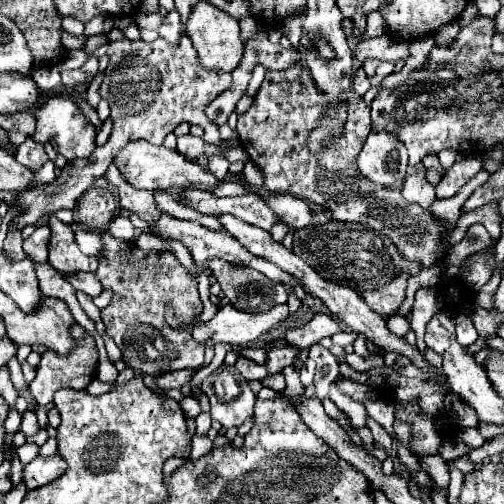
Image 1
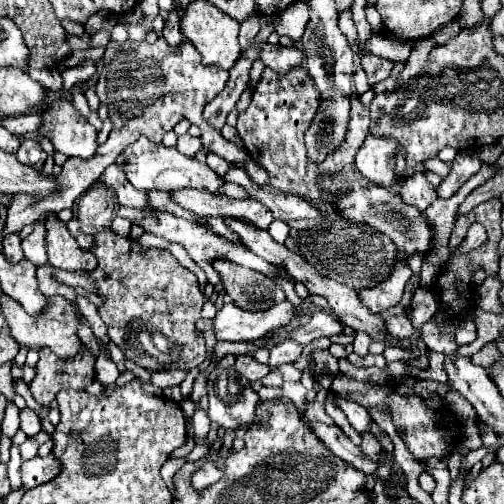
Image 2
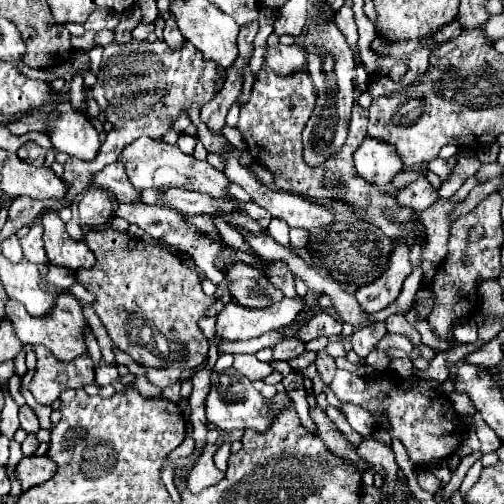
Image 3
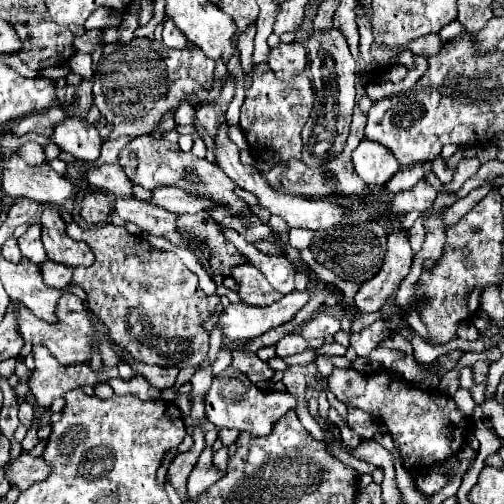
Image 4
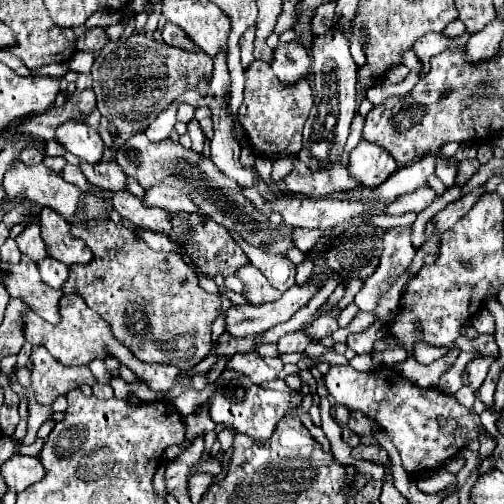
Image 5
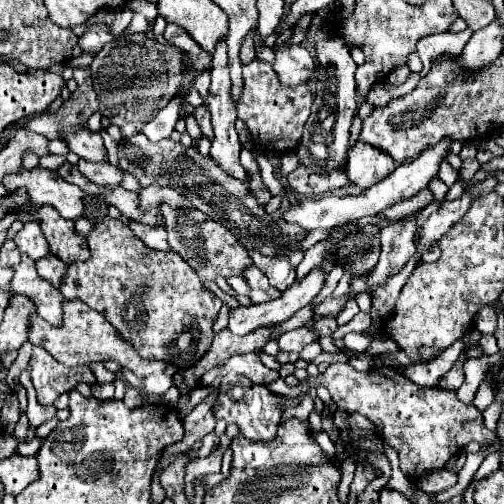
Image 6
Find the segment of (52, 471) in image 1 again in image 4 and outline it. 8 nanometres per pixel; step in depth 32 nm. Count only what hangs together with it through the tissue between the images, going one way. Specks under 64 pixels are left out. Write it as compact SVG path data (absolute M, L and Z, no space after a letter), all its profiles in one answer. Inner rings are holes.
M22 454L20 458L8 462L4 466L4 472L8 476L8 482L12 488L18 488L20 492L30 488L36 482L42 482L48 474L50 468L46 466L46 462L42 458L34 458L28 454Z

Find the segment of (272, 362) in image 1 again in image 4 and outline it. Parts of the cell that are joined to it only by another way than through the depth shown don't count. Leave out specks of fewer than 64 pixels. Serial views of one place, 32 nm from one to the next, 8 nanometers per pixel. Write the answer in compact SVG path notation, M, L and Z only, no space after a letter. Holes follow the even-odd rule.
M292 332L292 334L286 334L278 344L276 344L276 354L282 358L282 356L290 356L290 354L296 354L296 352L304 352L306 350L306 338L300 334L300 332Z

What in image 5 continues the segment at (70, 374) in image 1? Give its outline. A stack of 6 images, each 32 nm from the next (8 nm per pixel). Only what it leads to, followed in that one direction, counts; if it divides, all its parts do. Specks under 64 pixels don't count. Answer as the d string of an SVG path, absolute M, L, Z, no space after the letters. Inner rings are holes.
M32 348L32 388L36 392L36 400L40 404L52 404L60 394L66 394L66 366L56 362L46 348Z

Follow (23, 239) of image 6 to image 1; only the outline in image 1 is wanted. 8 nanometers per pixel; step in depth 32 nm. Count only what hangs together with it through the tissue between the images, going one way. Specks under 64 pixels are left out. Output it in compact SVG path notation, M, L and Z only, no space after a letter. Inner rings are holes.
M36 226L34 234L24 240L24 252L32 262L44 264L48 260L48 236L48 226Z

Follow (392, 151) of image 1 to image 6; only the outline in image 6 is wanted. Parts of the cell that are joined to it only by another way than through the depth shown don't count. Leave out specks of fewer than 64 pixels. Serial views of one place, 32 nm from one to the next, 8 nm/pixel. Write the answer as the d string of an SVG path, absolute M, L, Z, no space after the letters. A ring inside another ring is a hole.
M356 144L348 152L348 164L346 164L346 176L348 182L358 188L370 188L372 184L380 182L396 168L396 162L382 152L380 148L372 148L370 144Z

